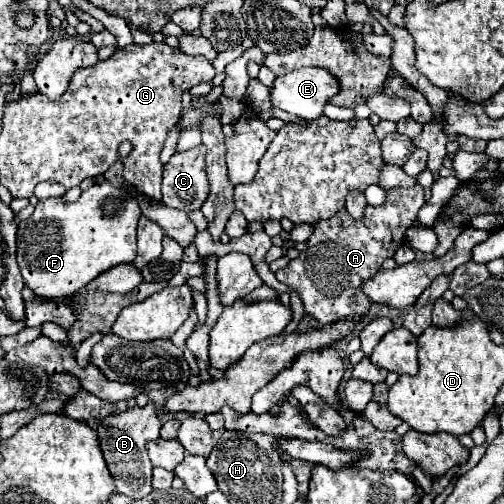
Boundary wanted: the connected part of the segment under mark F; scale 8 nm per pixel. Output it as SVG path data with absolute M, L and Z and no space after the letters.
M107 181L97 183L91 189L83 191L75 203L63 203L61 197L39 201L33 215L25 219L17 229L17 263L25 285L37 297L43 299L69 297L87 287L89 281L93 281L99 273L121 263L131 263L137 253L135 229L139 217L141 209L137 201L125 189L113 187Z

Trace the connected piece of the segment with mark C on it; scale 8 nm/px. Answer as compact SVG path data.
M205 145L185 153L175 153L163 169L163 203L185 213L201 209L207 199L209 183L205 179Z

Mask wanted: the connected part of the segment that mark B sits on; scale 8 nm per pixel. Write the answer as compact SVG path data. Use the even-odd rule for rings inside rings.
M147 403L145 407L135 405L133 409L127 409L123 413L109 415L97 423L97 435L101 443L101 453L105 457L105 463L109 467L109 473L115 479L117 491L141 499L151 491L151 461L147 459L145 443L159 439L159 429L161 429L161 419L155 403Z

